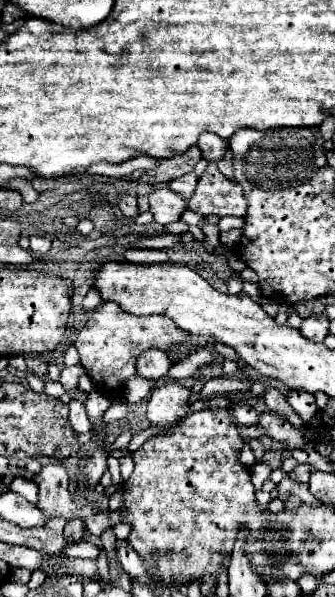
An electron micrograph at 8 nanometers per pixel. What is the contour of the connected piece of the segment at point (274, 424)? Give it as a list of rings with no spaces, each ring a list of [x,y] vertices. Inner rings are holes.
[[[261,413],[259,415],[259,427],[273,437],[275,441],[285,441],[289,449],[303,447],[303,435],[281,415],[271,415],[271,413]]]

